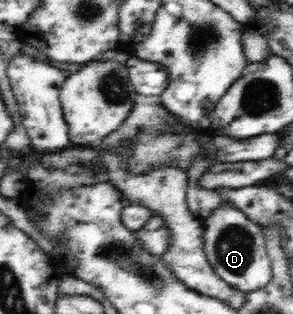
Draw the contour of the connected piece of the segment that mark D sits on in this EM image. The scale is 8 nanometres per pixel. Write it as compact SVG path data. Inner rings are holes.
M228 200L218 207L203 222L206 258L214 272L232 288L249 293L266 286L272 278L271 258L267 255L266 241L260 228L240 208Z

